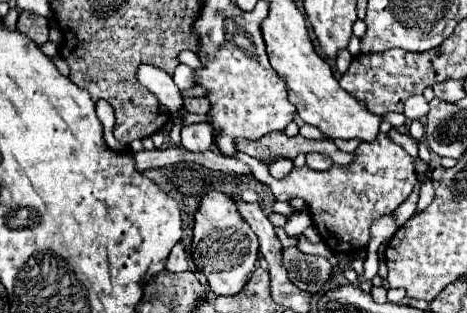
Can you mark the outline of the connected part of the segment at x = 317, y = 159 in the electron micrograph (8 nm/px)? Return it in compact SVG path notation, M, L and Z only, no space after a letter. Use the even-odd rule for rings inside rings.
M309 153L307 155L307 165L311 169L317 169L317 171L327 171L327 169L333 167L333 161L331 161L331 157L321 155L321 153Z

